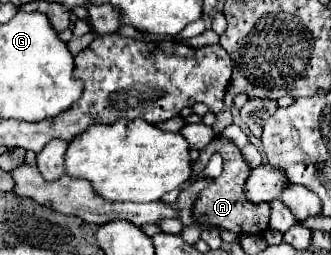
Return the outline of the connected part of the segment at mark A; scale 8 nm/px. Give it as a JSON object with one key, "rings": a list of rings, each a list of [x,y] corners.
{"rings":[[[214,137],[208,147],[204,147],[199,151],[199,157],[196,159],[196,163],[192,165],[192,171],[194,174],[202,173],[212,156],[212,153],[220,153],[222,159],[224,159],[224,171],[220,177],[212,179],[212,183],[200,191],[196,203],[194,203],[194,209],[192,209],[192,217],[198,225],[202,227],[208,227],[208,229],[228,229],[236,235],[256,235],[256,233],[262,233],[268,229],[268,221],[270,221],[270,207],[266,203],[262,205],[254,205],[254,203],[248,203],[244,199],[244,179],[248,177],[248,163],[242,159],[242,153],[240,149],[224,139],[224,137]]]}

